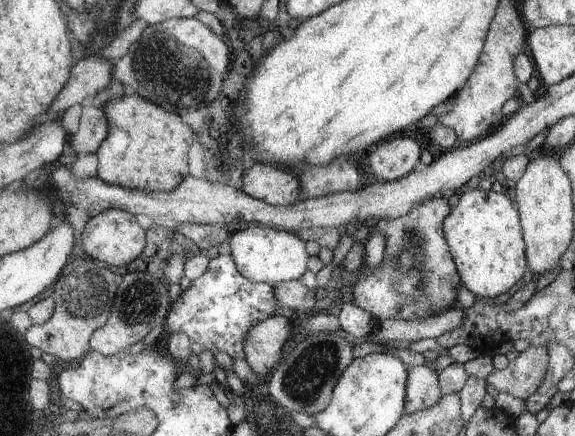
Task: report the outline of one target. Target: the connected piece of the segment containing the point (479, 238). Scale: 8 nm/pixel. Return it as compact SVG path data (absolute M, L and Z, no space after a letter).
M472 189L466 191L458 201L456 207L452 207L451 214L443 221L443 231L446 233L447 243L450 245L451 255L458 265L459 276L462 284L476 297L484 299L504 299L508 289L522 280L526 273L526 240L522 239L523 227L520 227L520 219L514 203L502 192L480 191Z

